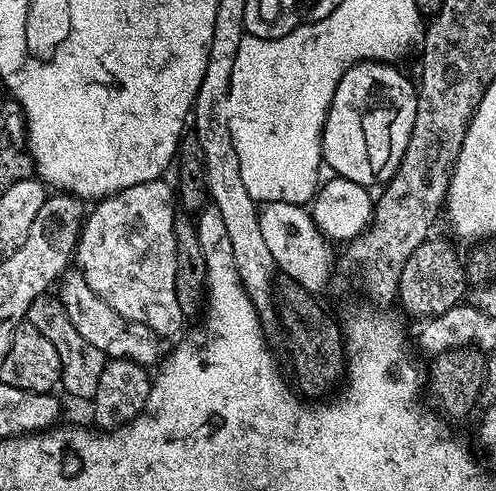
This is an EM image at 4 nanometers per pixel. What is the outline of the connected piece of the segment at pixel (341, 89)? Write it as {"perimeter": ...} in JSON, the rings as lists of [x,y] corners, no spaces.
{"perimeter":[[[362,61],[339,79],[321,129],[321,156],[336,176],[373,187],[380,177],[388,179],[397,172],[417,110],[414,82],[412,85],[397,68],[384,61]]]}

